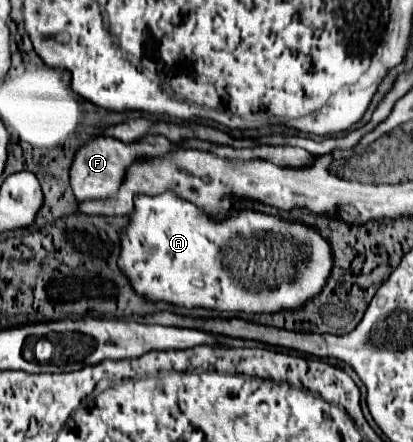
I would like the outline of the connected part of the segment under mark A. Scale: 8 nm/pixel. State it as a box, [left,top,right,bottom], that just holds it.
[118,193,332,313]

